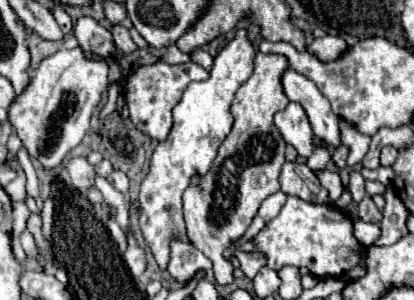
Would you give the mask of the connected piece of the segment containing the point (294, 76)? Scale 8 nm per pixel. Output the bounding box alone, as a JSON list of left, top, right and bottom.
[282,68,340,148]

